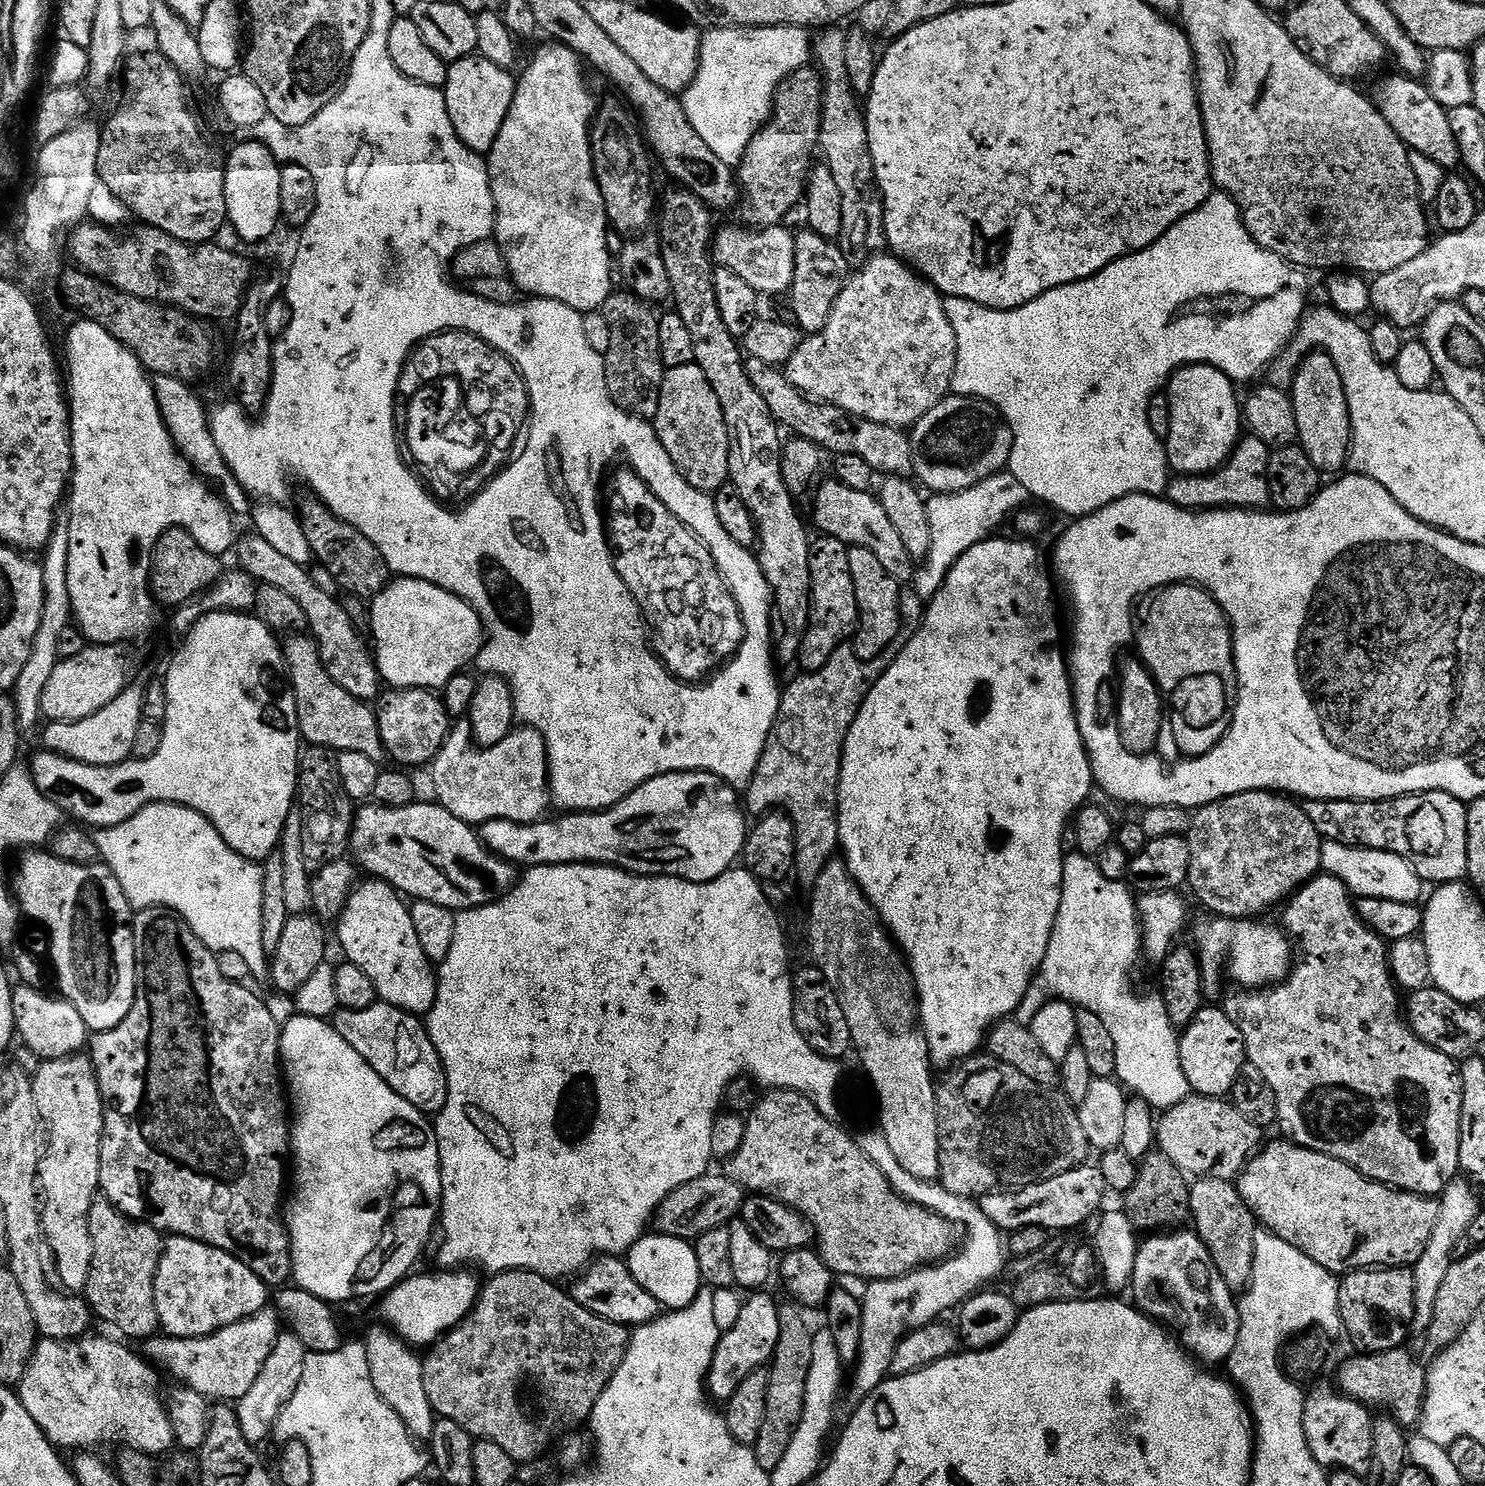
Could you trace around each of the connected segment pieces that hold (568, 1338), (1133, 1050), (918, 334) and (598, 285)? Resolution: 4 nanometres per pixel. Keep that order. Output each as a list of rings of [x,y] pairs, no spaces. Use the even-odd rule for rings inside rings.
[[[498,1272],[491,1277],[489,1284],[485,1283],[481,1287],[480,1295],[476,1298],[476,1305],[472,1308],[472,1313],[468,1315],[457,1328],[450,1329],[444,1337],[427,1349],[428,1356],[423,1357],[424,1361],[424,1385],[426,1386],[426,1398],[430,1398],[432,1411],[441,1420],[449,1420],[458,1425],[469,1437],[476,1440],[493,1440],[514,1458],[517,1465],[524,1466],[531,1460],[536,1460],[548,1448],[548,1432],[540,1424],[535,1424],[528,1417],[528,1412],[524,1409],[524,1404],[520,1401],[520,1387],[524,1384],[524,1379],[533,1380],[536,1383],[536,1392],[540,1395],[540,1400],[544,1403],[544,1408],[548,1411],[548,1416],[552,1420],[561,1420],[564,1424],[580,1424],[591,1421],[592,1411],[602,1394],[606,1390],[608,1383],[614,1378],[614,1374],[622,1366],[624,1355],[628,1349],[630,1339],[629,1329],[618,1326],[618,1322],[610,1322],[590,1310],[586,1310],[571,1294],[560,1289],[559,1283],[547,1280],[536,1272]]]
[[[1079,854],[1065,855],[1064,869],[1062,870],[1062,898],[1058,906],[1058,918],[1054,922],[1050,946],[1046,946],[1046,958],[1042,958],[1042,966],[1037,970],[1036,976],[1032,979],[1032,985],[1026,990],[1022,1002],[1016,1007],[1014,1016],[1021,1024],[1025,1026],[1031,1025],[1035,1015],[1038,1014],[1049,1001],[1064,1001],[1075,1006],[1077,1009],[1085,1008],[1086,1010],[1090,1010],[1090,1014],[1098,1014],[1098,1018],[1102,1018],[1102,1022],[1109,1028],[1110,1035],[1114,1038],[1114,1054],[1118,1057],[1115,1079],[1119,1081],[1129,1093],[1135,1094],[1141,1100],[1145,1100],[1152,1109],[1167,1110],[1174,1106],[1178,1106],[1183,1100],[1188,1099],[1190,1089],[1186,1082],[1186,1074],[1182,1074],[1182,1066],[1180,1065],[1180,1037],[1178,1035],[1178,1029],[1172,1025],[1170,1018],[1166,1014],[1164,1000],[1158,994],[1152,994],[1152,996],[1139,996],[1139,994],[1132,989],[1132,971],[1135,970],[1136,963],[1138,963],[1139,960],[1142,960],[1142,933],[1140,930],[1138,904],[1134,899],[1133,893],[1130,891],[1129,885],[1118,880],[1111,880],[1102,875],[1093,857]]]
[[[891,254],[872,256],[859,270],[853,271],[844,281],[844,288],[834,302],[834,310],[830,310],[830,318],[826,322],[826,326],[822,326],[820,332],[805,335],[801,339],[786,365],[786,377],[789,383],[809,400],[814,400],[817,404],[829,404],[835,408],[841,408],[843,412],[849,412],[857,420],[869,420],[875,424],[901,430],[911,429],[922,417],[930,414],[930,410],[934,410],[934,406],[938,406],[938,402],[942,402],[945,396],[952,392],[952,379],[956,373],[958,340],[954,338],[954,326],[950,326],[950,318],[946,318],[944,301],[945,297],[941,296],[923,276],[913,272],[903,260]]]
[[[548,42],[545,48],[538,49],[533,54],[528,69],[522,74],[519,73],[514,102],[510,106],[510,114],[506,114],[506,122],[502,122],[502,130],[498,130],[498,138],[492,149],[486,154],[486,163],[488,166],[488,183],[492,186],[492,197],[496,207],[494,239],[500,245],[500,250],[504,255],[504,266],[512,283],[521,293],[528,292],[524,294],[529,297],[562,302],[581,314],[593,314],[599,313],[603,309],[606,298],[613,295],[614,256],[613,253],[608,253],[610,225],[606,214],[606,206],[602,202],[600,187],[592,169],[592,118],[598,111],[598,100],[592,97],[592,92],[588,89],[588,80],[584,77],[584,71],[586,71],[586,68],[580,57],[576,55],[574,50],[570,50],[564,44]]]

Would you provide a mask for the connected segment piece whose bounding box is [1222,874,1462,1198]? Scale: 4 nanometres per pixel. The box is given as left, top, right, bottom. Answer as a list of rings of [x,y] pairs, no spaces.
[[[1317,874],[1290,897],[1283,905],[1282,911],[1284,911],[1283,931],[1289,941],[1295,945],[1292,971],[1278,984],[1259,990],[1236,990],[1233,996],[1228,996],[1222,1001],[1226,1018],[1230,1018],[1230,1022],[1234,1022],[1234,1026],[1238,1026],[1238,1030],[1242,1032],[1247,1063],[1262,1070],[1262,1078],[1266,1078],[1266,1082],[1270,1082],[1270,1090],[1274,1090],[1274,1098],[1278,1102],[1276,1115],[1278,1128],[1285,1132],[1281,1133],[1291,1143],[1300,1148],[1321,1152],[1330,1158],[1338,1158],[1354,1170],[1361,1172],[1368,1180],[1376,1180],[1390,1188],[1399,1188],[1402,1192],[1413,1192],[1416,1196],[1439,1197],[1444,1187],[1457,1179],[1460,1172],[1458,1130],[1462,1118],[1462,1082],[1457,1061],[1426,1046],[1426,1042],[1418,1039],[1408,1027],[1402,1015],[1401,993],[1390,979],[1388,971],[1389,945],[1379,934],[1370,931],[1361,922],[1360,916],[1356,913],[1353,897],[1344,883],[1333,876]]]

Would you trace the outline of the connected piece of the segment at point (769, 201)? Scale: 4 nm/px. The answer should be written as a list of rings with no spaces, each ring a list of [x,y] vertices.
[[[805,66],[790,74],[778,86],[772,103],[772,115],[768,123],[756,132],[744,157],[738,165],[738,187],[742,193],[738,201],[741,225],[749,229],[775,228],[785,223],[784,219],[792,211],[801,207],[806,195],[808,178],[814,167],[812,155],[817,155],[820,147],[820,102],[822,99],[822,81],[815,67]]]

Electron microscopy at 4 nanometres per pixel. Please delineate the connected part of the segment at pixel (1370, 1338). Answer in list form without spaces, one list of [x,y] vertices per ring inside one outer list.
[[[1373,1268],[1349,1272],[1340,1280],[1339,1323],[1361,1344],[1365,1353],[1405,1347],[1408,1327],[1416,1316],[1416,1282],[1407,1268]]]

